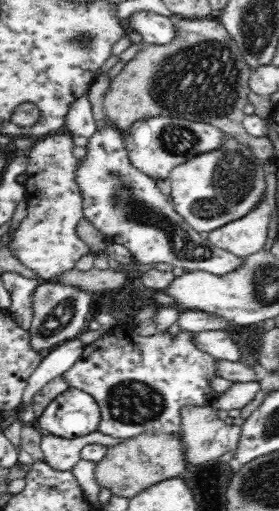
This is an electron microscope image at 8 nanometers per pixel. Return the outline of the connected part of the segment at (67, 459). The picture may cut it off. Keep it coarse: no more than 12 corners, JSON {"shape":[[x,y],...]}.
{"shape":[[99,431],[73,439],[43,432],[45,462],[72,471],[86,446],[106,447],[123,440]]}

